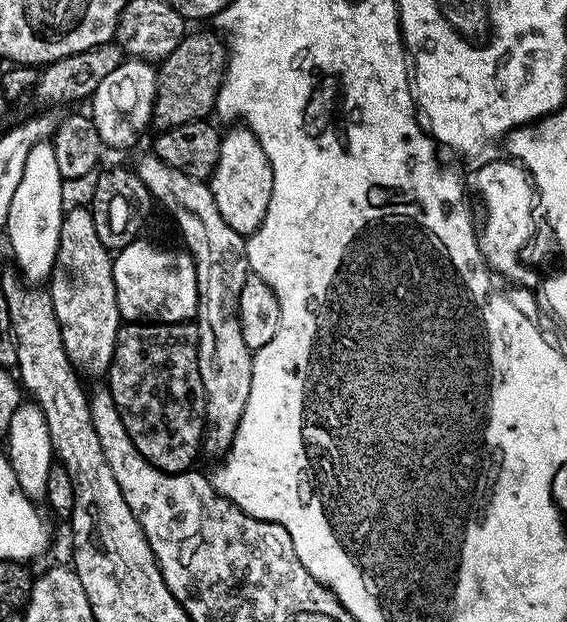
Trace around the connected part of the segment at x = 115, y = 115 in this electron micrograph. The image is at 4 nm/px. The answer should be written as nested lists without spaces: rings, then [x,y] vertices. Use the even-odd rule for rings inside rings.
[[[124,59],[119,66],[97,87],[97,91],[89,98],[89,116],[97,127],[97,135],[101,135],[104,146],[115,149],[127,149],[151,125],[153,103],[157,95],[157,79],[159,78],[156,66],[149,61],[138,59]]]

